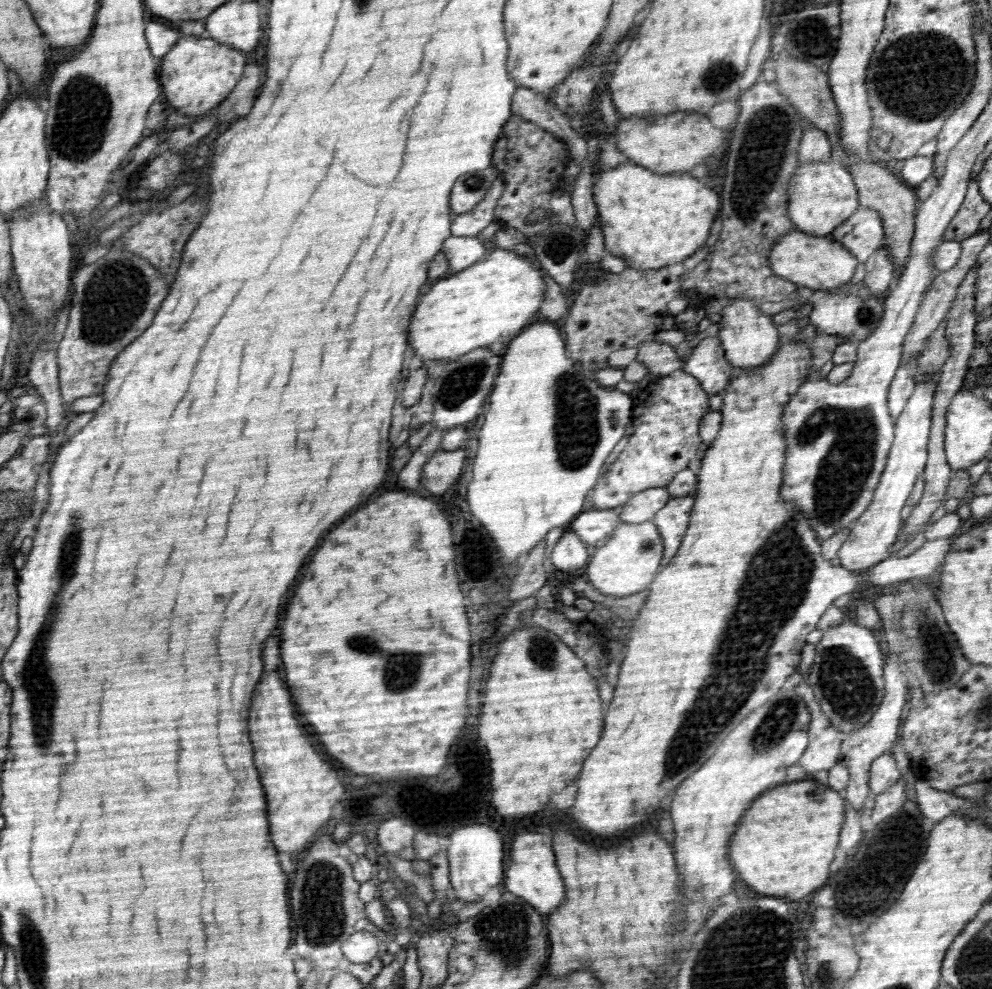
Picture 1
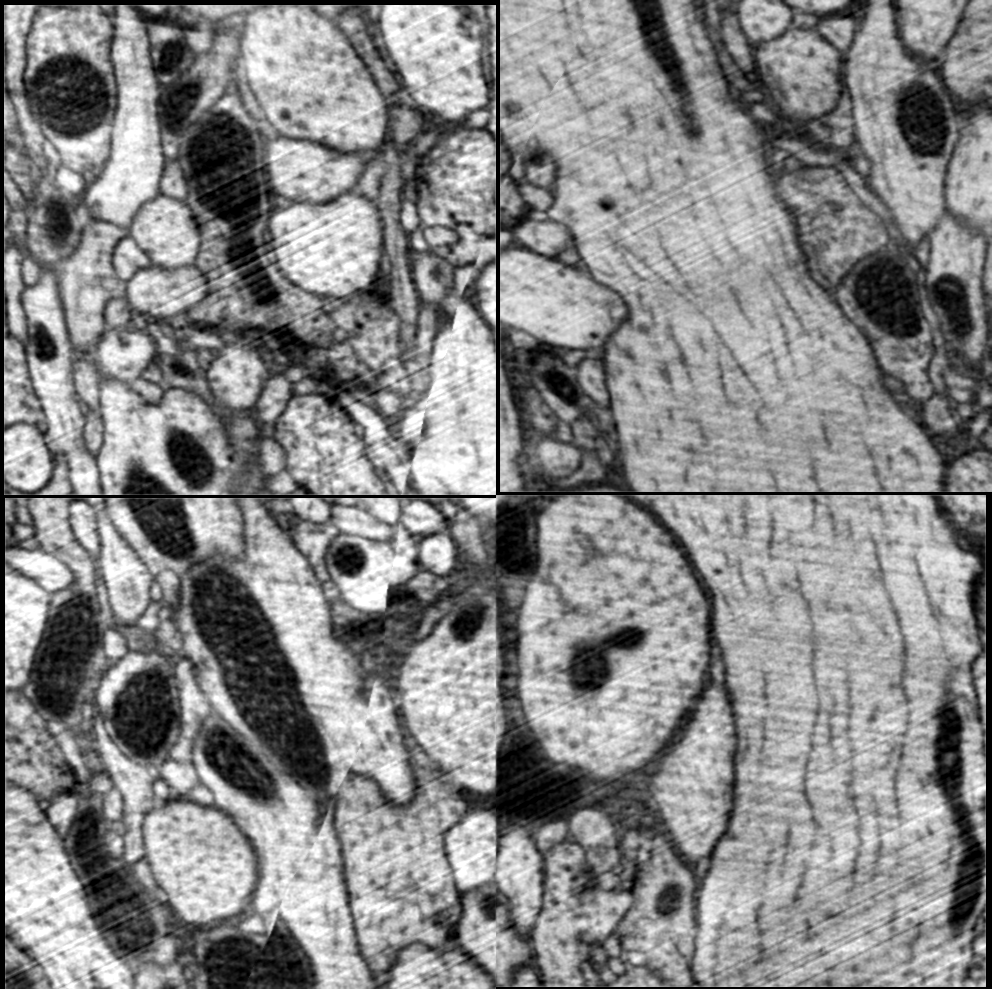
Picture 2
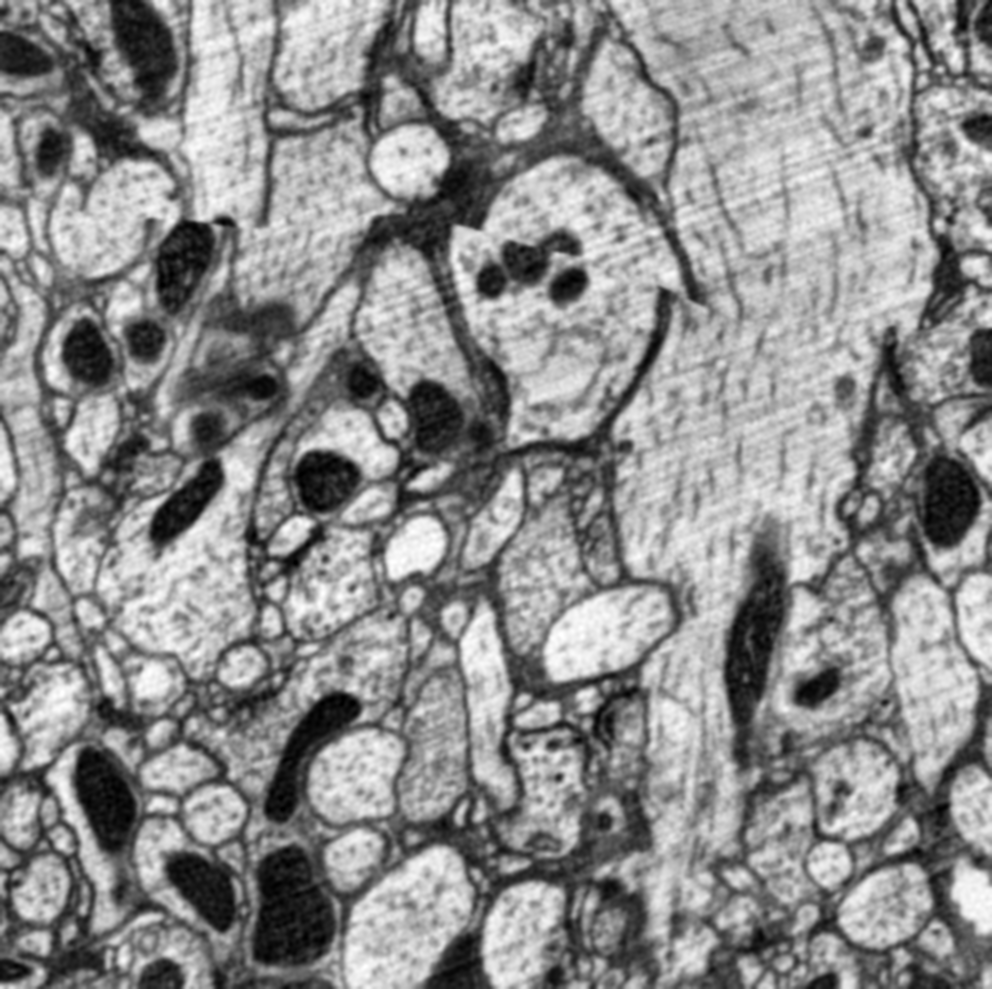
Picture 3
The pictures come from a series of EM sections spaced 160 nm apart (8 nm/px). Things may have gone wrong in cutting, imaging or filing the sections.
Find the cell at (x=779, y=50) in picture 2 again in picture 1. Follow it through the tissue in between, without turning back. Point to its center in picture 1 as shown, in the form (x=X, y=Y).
(x=196, y=76)

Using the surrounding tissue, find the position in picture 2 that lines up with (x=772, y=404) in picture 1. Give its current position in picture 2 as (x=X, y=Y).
(x=218, y=422)

